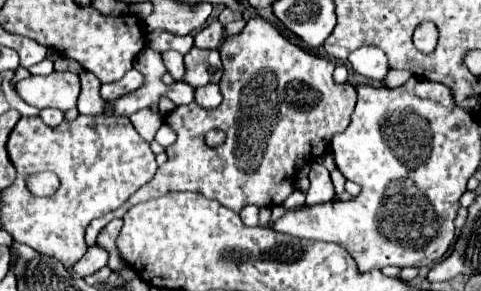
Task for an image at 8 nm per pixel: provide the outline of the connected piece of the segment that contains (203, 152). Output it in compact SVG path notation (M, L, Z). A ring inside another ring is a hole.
M254 17L246 22L246 28L228 38L220 46L220 56L224 64L224 74L220 80L220 92L224 96L222 104L214 110L204 110L198 104L186 104L176 106L174 112L166 116L166 122L176 130L178 140L166 148L168 162L164 162L156 176L144 184L140 190L136 190L118 210L100 216L90 222L86 228L86 246L96 244L98 232L114 218L122 218L124 212L128 212L134 204L144 202L148 198L158 198L170 192L200 192L210 200L216 200L224 204L226 208L240 212L244 206L270 206L270 204L282 204L292 192L294 192L294 176L296 176L296 160L304 158L306 162L314 160L328 152L330 142L336 134L344 132L350 122L350 114L356 104L356 90L350 82L336 84L332 78L334 62L326 58L318 58L300 46L288 42L276 26L272 26L268 20L262 17ZM208 130L224 130L226 142L218 148L208 148L204 144L204 136Z

